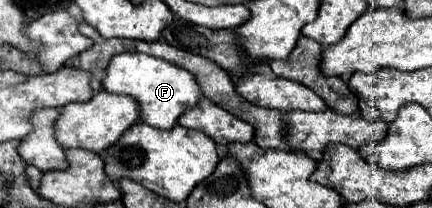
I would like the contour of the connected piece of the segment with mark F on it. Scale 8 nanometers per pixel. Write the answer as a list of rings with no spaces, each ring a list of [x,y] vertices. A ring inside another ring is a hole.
[[[145,53],[115,55],[115,59],[111,59],[105,69],[105,79],[101,81],[101,85],[109,93],[123,93],[137,99],[139,121],[149,123],[151,127],[157,127],[157,129],[173,127],[179,115],[183,115],[183,111],[197,105],[197,101],[201,99],[201,89],[189,71],[165,59],[151,57]]]

